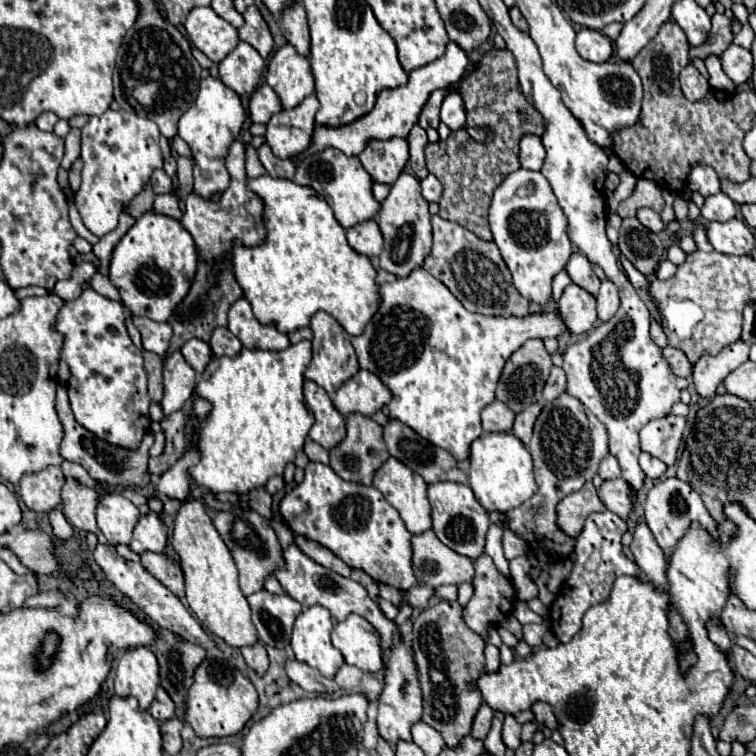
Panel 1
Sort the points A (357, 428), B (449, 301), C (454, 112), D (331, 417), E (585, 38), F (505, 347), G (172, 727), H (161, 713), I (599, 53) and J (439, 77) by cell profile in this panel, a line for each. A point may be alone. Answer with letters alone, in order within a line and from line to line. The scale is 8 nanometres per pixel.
A
B F
C
D
E I
G
H
J

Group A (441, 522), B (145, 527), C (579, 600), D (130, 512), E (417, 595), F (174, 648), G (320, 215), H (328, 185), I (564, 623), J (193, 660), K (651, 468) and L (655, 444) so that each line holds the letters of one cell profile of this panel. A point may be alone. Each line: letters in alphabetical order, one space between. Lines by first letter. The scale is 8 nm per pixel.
A
B
C I
D
E
F J
G
H
K
L

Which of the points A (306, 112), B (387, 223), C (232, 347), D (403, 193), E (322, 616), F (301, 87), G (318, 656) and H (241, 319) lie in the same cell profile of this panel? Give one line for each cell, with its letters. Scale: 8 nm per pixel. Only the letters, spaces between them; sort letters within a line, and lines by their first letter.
A
B D
C
E G
F
H

